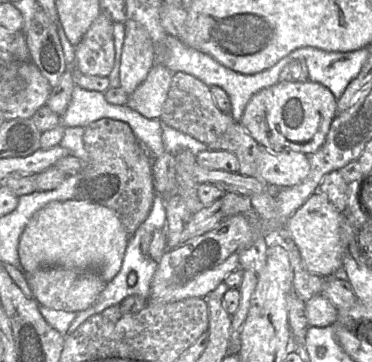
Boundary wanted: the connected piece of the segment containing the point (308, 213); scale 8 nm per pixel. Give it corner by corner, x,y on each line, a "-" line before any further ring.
315,192
288,218
285,233
296,244
308,272
332,276
343,265
343,242
341,240
342,212
339,212
325,194

